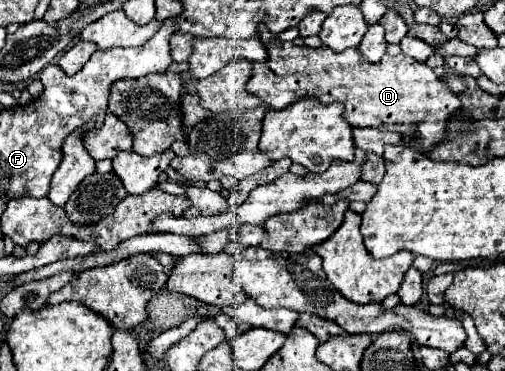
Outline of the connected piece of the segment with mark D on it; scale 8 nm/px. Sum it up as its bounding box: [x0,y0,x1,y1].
[246,25,462,153]

